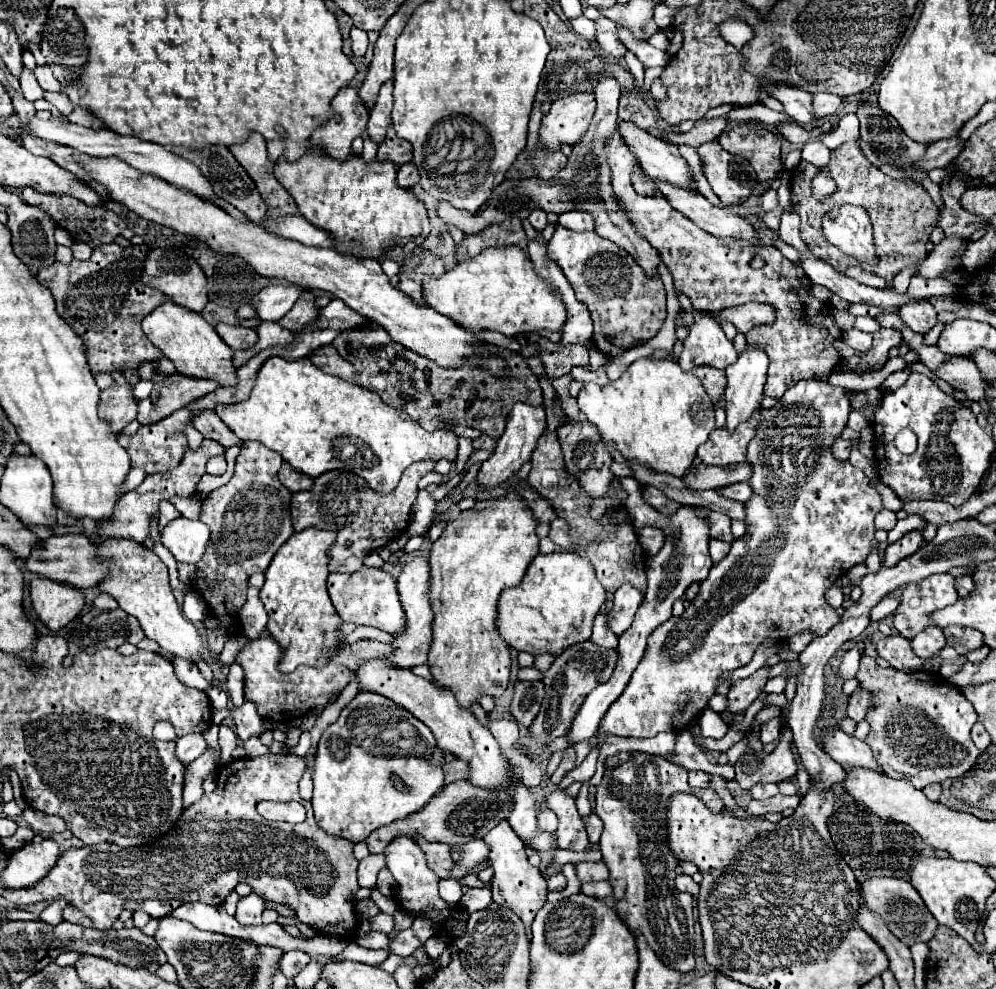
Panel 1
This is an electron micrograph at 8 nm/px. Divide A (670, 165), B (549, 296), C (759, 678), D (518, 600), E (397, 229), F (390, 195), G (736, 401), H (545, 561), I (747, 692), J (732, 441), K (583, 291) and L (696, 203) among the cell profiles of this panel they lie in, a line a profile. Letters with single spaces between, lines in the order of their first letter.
A
B
C I
D H
E F
G
J
K
L

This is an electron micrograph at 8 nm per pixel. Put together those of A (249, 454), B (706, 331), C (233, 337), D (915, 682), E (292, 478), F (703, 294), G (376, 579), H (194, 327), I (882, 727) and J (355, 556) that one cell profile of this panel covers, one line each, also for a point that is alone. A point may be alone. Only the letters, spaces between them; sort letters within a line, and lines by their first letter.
A
B
C
D I
E
F
G
H
J

